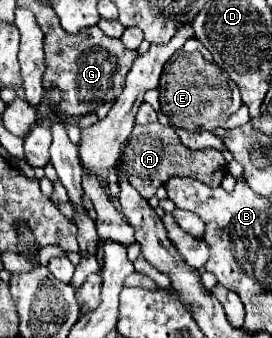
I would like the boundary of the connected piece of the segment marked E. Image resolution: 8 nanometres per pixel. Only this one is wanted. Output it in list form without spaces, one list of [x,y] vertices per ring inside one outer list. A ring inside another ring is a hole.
[[[188,40],[180,54],[166,62],[160,80],[160,112],[166,120],[188,132],[214,132],[242,106],[238,86],[230,76],[206,56],[206,48],[198,40]]]

